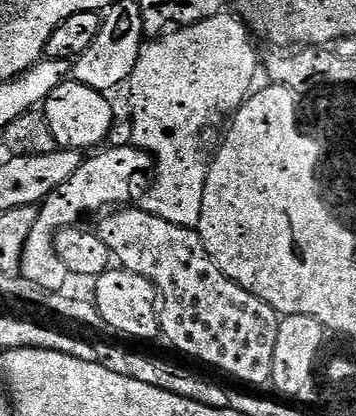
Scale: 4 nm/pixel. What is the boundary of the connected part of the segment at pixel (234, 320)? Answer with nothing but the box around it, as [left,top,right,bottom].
[97,208,281,388]

